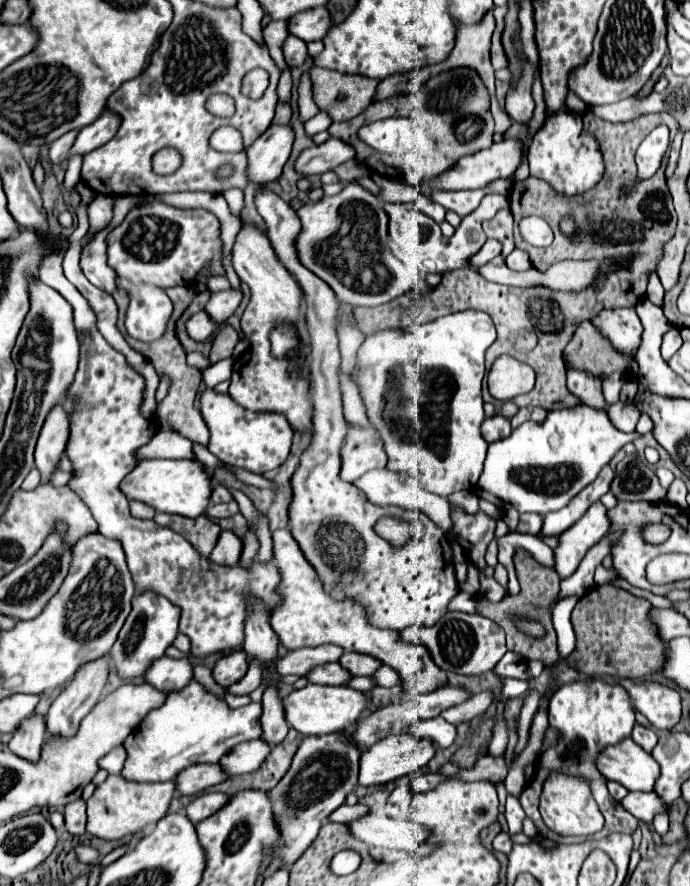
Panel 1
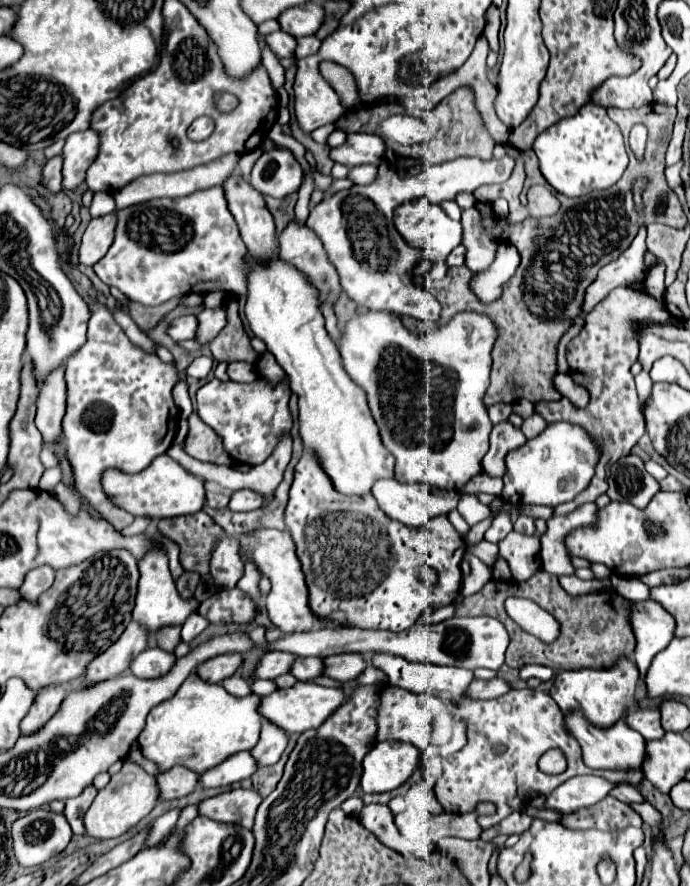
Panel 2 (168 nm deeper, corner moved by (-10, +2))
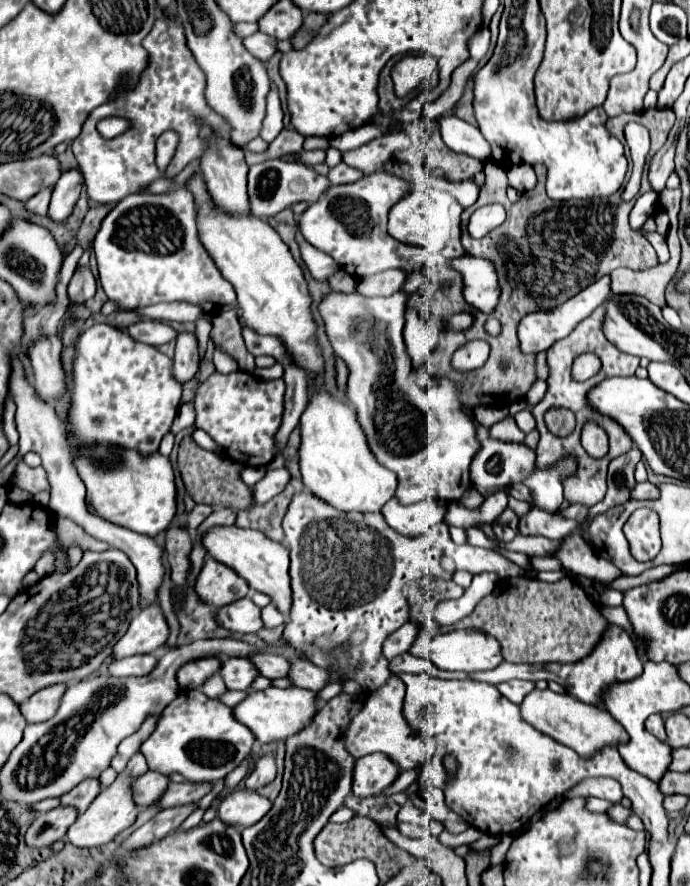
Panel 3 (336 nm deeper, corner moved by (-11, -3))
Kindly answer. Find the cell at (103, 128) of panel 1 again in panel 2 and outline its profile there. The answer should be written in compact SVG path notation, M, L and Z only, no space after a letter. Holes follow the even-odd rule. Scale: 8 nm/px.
M91 130L71 134L65 140L65 146L63 146L63 188L65 190L75 190L85 180L85 172L91 166L97 152L99 150L95 146L95 134L91 134Z

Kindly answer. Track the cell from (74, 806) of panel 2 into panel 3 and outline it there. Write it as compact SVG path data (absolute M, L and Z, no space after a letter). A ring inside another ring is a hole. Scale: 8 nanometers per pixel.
M84 779L80 785L76 785L70 793L62 797L64 807L76 807L78 815L88 809L88 805L96 799L100 793L100 781L98 779Z

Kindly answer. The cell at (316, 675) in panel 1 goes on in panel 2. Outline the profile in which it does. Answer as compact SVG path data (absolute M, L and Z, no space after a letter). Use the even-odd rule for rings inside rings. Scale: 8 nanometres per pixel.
M295 658L289 668L289 674L293 674L297 680L311 680L315 676L321 676L321 658Z

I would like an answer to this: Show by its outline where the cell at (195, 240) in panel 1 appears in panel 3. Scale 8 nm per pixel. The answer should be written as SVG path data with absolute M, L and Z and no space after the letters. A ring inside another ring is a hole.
M178 187L166 195L136 193L124 197L102 221L100 231L94 239L94 253L98 261L100 283L110 301L122 309L134 309L144 305L156 305L162 301L188 301L204 309L208 315L220 315L224 309L236 309L234 287L220 275L214 259L208 257L206 247L200 243L200 233L196 227L196 201L192 193Z

